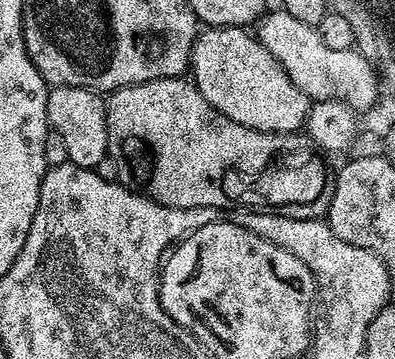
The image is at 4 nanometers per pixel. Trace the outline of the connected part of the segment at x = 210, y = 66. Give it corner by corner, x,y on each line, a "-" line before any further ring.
206,27
194,38
194,46
190,52
189,76
194,82
194,86
208,99
220,115
228,115
232,123
240,123
257,133
297,133
305,126
306,117
310,113
312,99
280,67
280,63
273,57
266,47
261,45
257,36
250,37
245,28
224,27
215,29

